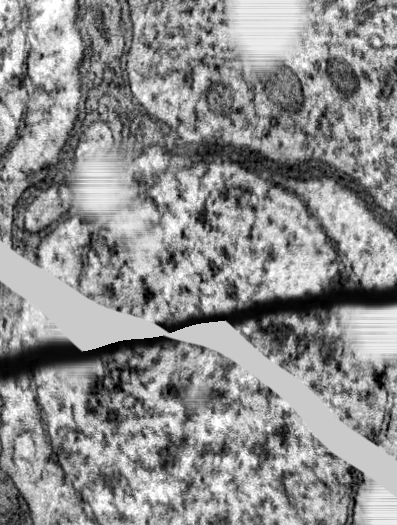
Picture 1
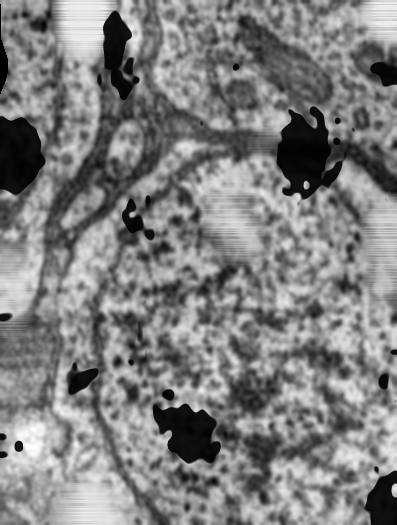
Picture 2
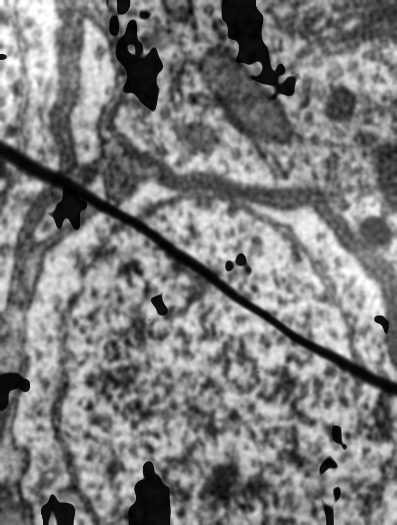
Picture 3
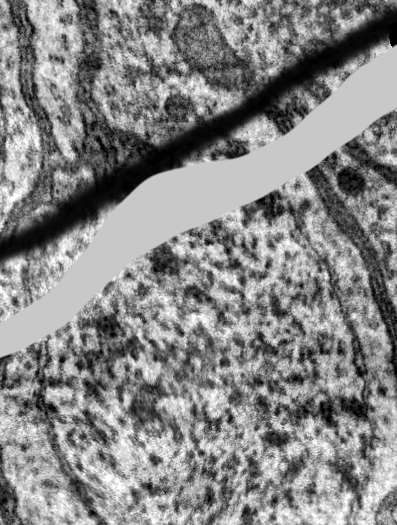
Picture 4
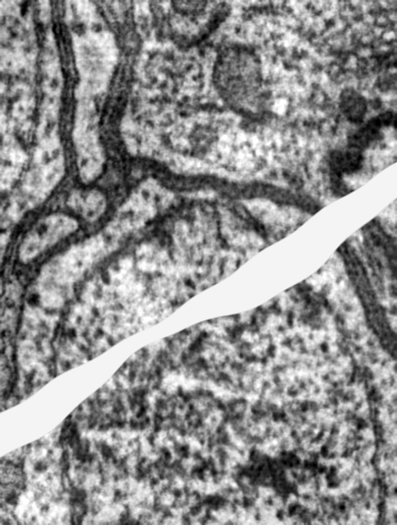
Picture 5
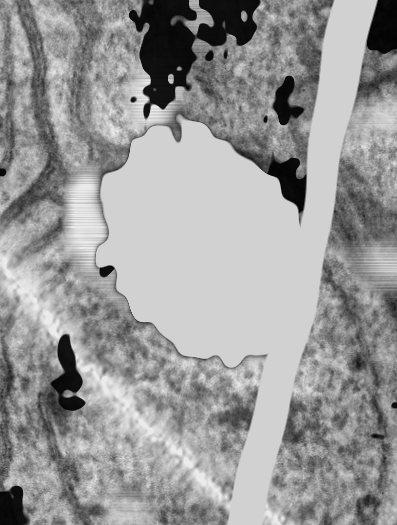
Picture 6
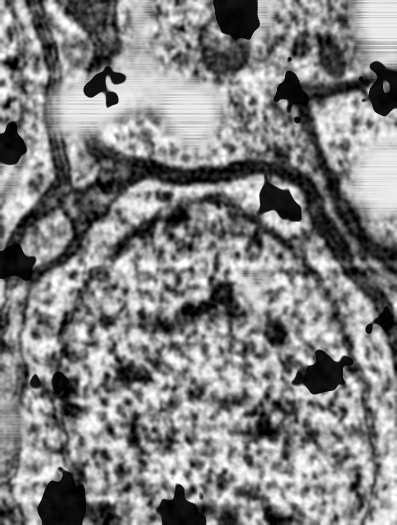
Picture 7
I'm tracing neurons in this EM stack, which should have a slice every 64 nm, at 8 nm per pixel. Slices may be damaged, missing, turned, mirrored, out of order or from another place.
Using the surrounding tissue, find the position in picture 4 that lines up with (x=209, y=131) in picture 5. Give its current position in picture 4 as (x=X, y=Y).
(x=181, y=99)

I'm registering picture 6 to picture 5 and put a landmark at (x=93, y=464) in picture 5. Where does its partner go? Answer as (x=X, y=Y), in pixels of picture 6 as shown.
(x=79, y=430)

